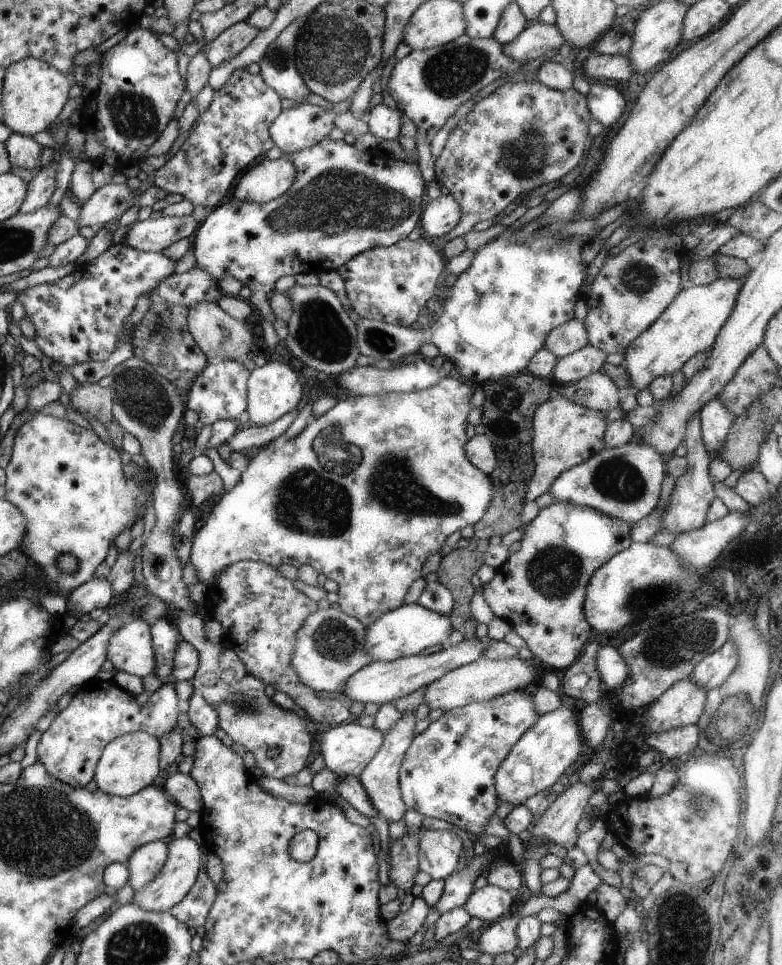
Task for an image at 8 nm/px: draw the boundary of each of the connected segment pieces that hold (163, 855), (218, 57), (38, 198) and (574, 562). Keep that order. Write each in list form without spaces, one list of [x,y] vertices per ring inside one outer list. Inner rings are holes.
[[[158,840],[138,848],[130,856],[126,865],[130,872],[127,884],[135,894],[155,880],[166,863],[168,852],[168,844]]]
[[[245,20],[230,26],[224,30],[213,42],[210,42],[206,48],[207,60],[212,67],[218,67],[220,64],[233,60],[256,36],[258,30],[249,26]]]
[[[57,155],[53,156],[48,166],[40,168],[40,172],[30,180],[29,193],[25,203],[22,204],[20,213],[32,213],[38,208],[49,204],[49,200],[56,190],[56,174],[58,174]]]
[[[553,502],[523,529],[522,548],[508,558],[491,582],[482,586],[484,601],[492,613],[508,622],[516,622],[512,627],[526,641],[533,657],[540,659],[546,669],[556,672],[573,666],[586,644],[595,636],[583,612],[587,585],[598,568],[633,544],[630,530],[630,524],[610,519],[593,509]],[[510,610],[512,614],[516,610],[518,618],[510,618]]]

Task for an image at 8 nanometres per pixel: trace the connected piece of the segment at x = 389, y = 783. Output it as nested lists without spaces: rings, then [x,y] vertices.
[[[402,714],[402,718],[383,734],[383,744],[378,750],[378,754],[370,760],[368,767],[359,775],[358,781],[366,790],[372,805],[378,810],[378,813],[388,820],[388,823],[394,823],[404,818],[409,810],[403,802],[399,784],[399,769],[403,765],[404,754],[408,751],[412,740],[415,738],[414,729],[419,722],[415,714]]]

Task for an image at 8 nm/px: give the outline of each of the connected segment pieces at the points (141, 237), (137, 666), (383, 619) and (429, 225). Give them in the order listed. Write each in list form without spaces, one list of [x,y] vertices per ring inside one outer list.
[[[192,214],[182,217],[163,215],[158,220],[136,220],[123,239],[126,245],[148,253],[160,253],[177,241],[191,236],[199,222]]]
[[[136,617],[111,639],[107,660],[119,672],[144,679],[155,674],[157,666],[151,641],[151,626]]]
[[[404,604],[386,615],[380,616],[372,625],[366,627],[363,650],[372,661],[396,661],[413,655],[438,644],[444,645],[453,629],[448,615],[440,615],[420,606],[420,604]]]
[[[450,194],[441,195],[436,200],[427,200],[419,221],[421,233],[428,240],[440,238],[453,230],[460,218],[460,206]]]

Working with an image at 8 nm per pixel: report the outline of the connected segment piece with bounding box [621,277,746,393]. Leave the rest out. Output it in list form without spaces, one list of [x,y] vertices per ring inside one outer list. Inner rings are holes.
[[[718,278],[708,285],[695,285],[688,290],[682,290],[658,320],[626,348],[626,358],[621,366],[627,371],[629,386],[634,388],[635,393],[649,388],[655,378],[681,370],[684,362],[690,360],[690,356],[694,356],[696,352],[712,349],[720,328],[733,312],[745,278]]]

